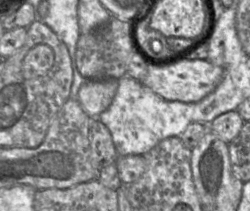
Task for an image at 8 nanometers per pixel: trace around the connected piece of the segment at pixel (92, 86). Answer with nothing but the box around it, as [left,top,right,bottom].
[78,79,117,118]

